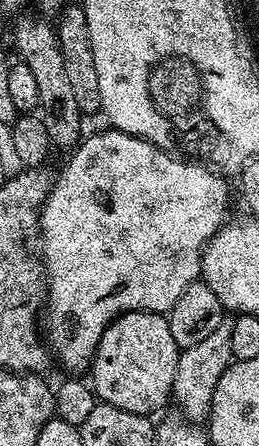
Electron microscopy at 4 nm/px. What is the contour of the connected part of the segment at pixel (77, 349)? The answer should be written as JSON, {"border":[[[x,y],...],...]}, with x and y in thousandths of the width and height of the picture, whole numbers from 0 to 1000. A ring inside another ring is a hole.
{"border":[[[413,291],[417,296],[371,296],[355,307],[313,312],[301,334],[274,343],[278,350],[263,359],[263,370],[251,372],[247,379],[236,381],[232,395],[212,397],[208,410],[201,415],[201,433],[178,444],[178,453],[170,455],[170,464],[154,471],[154,538],[162,540],[162,581],[170,587],[170,608],[178,612],[178,700],[185,709],[185,735],[201,742],[201,771],[193,762],[193,780],[208,791],[212,805],[216,798],[236,807],[239,814],[251,816],[255,823],[266,825],[266,836],[278,839],[309,839],[309,832],[336,827],[344,818],[355,814],[355,798],[371,789],[371,778],[378,776],[378,767],[394,758],[394,749],[405,740],[425,733],[444,717],[456,715],[471,704],[486,704],[490,700],[614,700],[622,704],[645,704],[664,688],[672,686],[672,677],[687,677],[687,659],[703,659],[703,650],[718,650],[718,641],[734,641],[745,628],[761,626],[772,614],[772,572],[788,565],[788,554],[803,549],[803,538],[822,529],[830,520],[849,518],[849,509],[873,500],[873,487],[884,482],[880,475],[880,413],[861,392],[838,390],[815,374],[792,372],[784,377],[772,368],[737,368],[726,359],[676,359],[672,352],[660,350],[660,339],[637,336],[629,330],[579,323],[568,314],[544,314],[533,305],[506,305],[502,300],[486,300],[483,296],[452,296],[444,291]]]}

